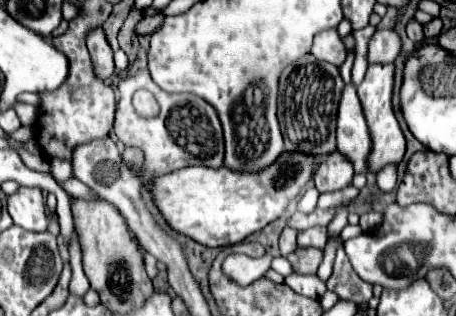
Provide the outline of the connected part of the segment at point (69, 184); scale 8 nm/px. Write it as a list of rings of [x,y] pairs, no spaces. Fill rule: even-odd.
[[[69,177],[67,181],[61,181],[59,183],[71,197],[87,197],[89,199],[89,195],[91,195],[91,189],[87,187],[87,185],[83,185],[81,181],[77,181],[75,177]]]

